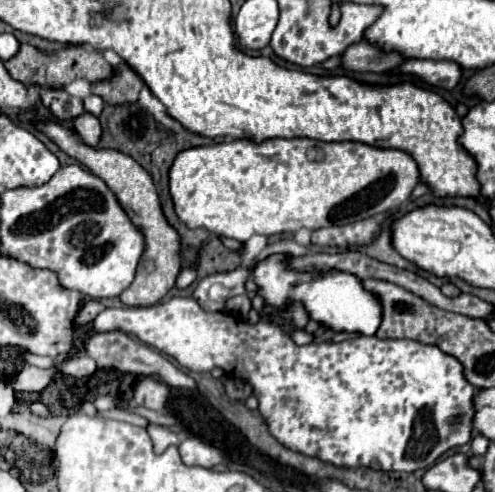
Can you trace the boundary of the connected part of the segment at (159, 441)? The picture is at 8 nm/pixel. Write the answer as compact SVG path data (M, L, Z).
M150 423L148 433L150 433L152 441L154 441L154 451L156 453L162 453L170 445L180 445L180 437L174 431L170 431L170 429L162 427L162 425L152 425Z

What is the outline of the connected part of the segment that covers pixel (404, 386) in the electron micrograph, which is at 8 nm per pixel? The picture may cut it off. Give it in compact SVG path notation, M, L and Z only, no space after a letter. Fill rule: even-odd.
M170 297L168 301L160 301L152 307L122 307L122 309L104 309L94 321L92 321L92 327L90 327L92 333L108 333L108 331L122 331L122 333L128 333L128 335L136 335L142 343L158 349L160 353L164 355L170 355L174 357L182 367L190 369L190 371L212 371L214 367L220 367L224 369L228 375L234 375L236 371L236 379L244 379L244 381L250 381L250 385L254 387L254 395L258 397L258 411L262 413L262 417L266 419L268 423L268 429L270 433L286 447L290 447L292 451L300 451L304 455L312 455L312 457L320 457L322 461L328 461L328 463L334 463L334 465L344 465L344 467L372 467L372 469L378 469L378 463L384 471L416 471L416 469L428 469L436 463L436 459L446 453L448 449L452 447L458 447L458 445L464 445L470 441L470 433L472 433L472 417L474 417L474 405L472 405L472 399L474 399L474 393L478 391L474 385L470 385L466 379L464 379L464 373L462 373L462 365L456 357L452 355L446 355L442 353L438 347L434 345L422 345L422 343L416 343L416 341L408 341L408 339L402 339L402 341L396 341L396 339L378 339L376 335L374 337L360 337L360 339L348 339L348 341L340 341L340 343L310 343L310 345L296 345L280 327L274 327L270 323L256 323L256 325L250 325L246 323L244 319L232 315L232 313L224 313L224 311L218 311L218 313L208 313L208 311L202 311L202 307L198 303L194 303L192 297Z

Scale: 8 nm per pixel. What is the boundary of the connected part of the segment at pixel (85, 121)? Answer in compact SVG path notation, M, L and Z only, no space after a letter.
M84 111L82 115L74 117L72 125L74 125L74 129L78 131L78 135L82 137L84 143L88 143L88 145L92 145L92 147L98 145L98 139L100 139L100 133L102 133L102 131L100 131L100 121L98 121L96 115Z

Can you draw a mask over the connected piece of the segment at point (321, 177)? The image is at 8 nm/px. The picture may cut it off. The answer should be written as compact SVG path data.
M274 137L274 139L266 139L262 143L254 143L250 139L234 139L234 141L226 141L226 143L210 143L210 145L202 145L202 147L190 147L186 151L180 151L174 157L174 163L170 165L168 171L168 187L170 187L170 197L174 203L174 211L178 215L178 219L190 227L204 227L210 233L218 235L218 237L232 237L238 239L242 243L246 243L252 235L274 235L274 233L296 233L298 229L322 229L322 227L332 227L332 225L348 225L354 221L362 221L366 217L372 217L376 213L384 213L388 209L400 207L404 201L408 201L412 189L418 185L420 181L420 173L418 167L414 163L414 159L398 149L378 149L378 147L370 147L364 143L352 143L352 141L342 141L342 143L324 143L324 141L316 141L316 139L308 139L308 137L294 137L294 139L282 139L282 137Z

